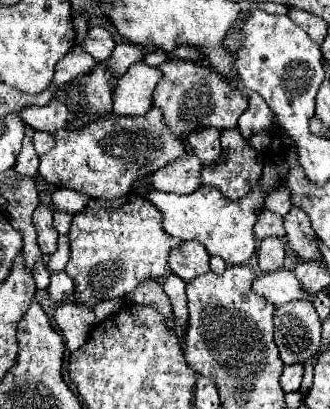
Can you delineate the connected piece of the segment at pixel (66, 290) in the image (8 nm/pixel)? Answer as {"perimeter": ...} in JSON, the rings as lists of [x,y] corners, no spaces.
{"perimeter":[[[59,271],[59,273],[51,273],[51,285],[47,291],[49,291],[49,297],[59,303],[63,299],[67,301],[73,295],[75,285],[73,285],[73,279],[69,279],[65,271]]]}

